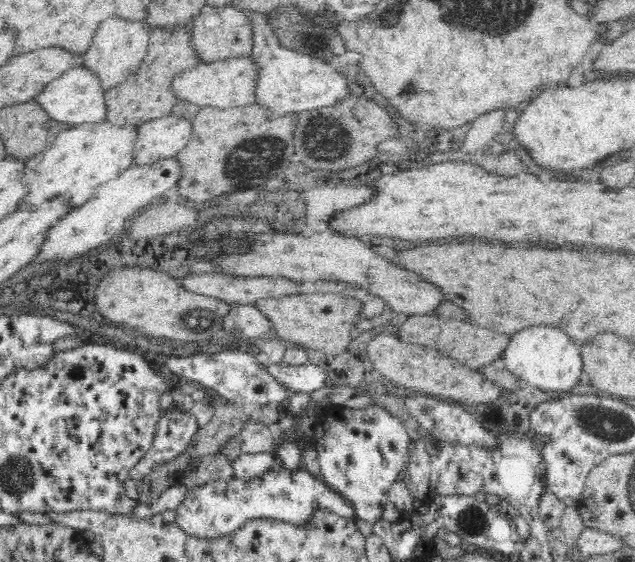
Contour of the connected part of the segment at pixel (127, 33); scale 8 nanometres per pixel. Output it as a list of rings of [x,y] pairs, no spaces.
[[[118,16],[108,18],[100,26],[94,44],[86,52],[86,64],[92,70],[100,70],[100,74],[104,74],[104,86],[112,88],[120,84],[126,78],[126,74],[130,74],[132,70],[144,64],[144,58],[148,54],[148,44],[150,44],[150,30],[152,26],[148,22],[128,22]]]

